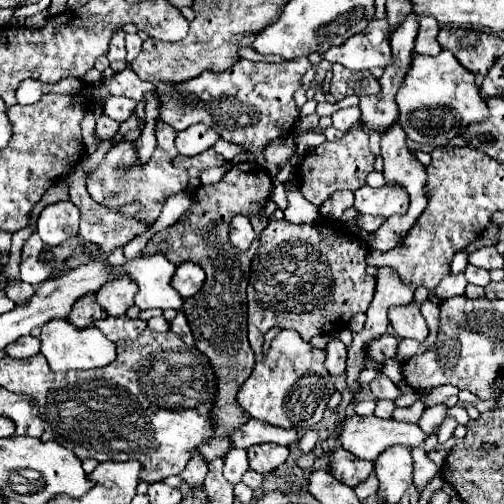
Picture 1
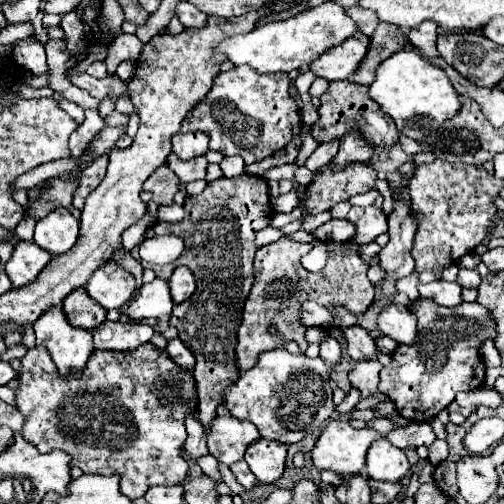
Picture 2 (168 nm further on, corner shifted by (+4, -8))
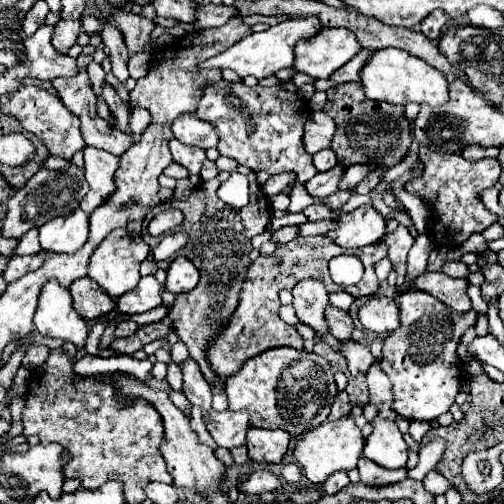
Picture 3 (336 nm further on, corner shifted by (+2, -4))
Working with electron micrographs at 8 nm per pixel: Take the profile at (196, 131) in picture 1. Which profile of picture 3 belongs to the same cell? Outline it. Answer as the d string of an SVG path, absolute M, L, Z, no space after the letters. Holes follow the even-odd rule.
M184 114L176 118L172 124L172 132L174 132L174 138L186 146L208 150L218 144L216 130L208 122L198 120L194 114Z

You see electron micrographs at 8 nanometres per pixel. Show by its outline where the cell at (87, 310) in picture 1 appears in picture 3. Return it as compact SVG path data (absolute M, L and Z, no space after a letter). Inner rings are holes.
M88 276L72 282L72 286L68 290L74 298L74 310L84 320L94 320L94 318L110 312L116 306L116 302L112 302L112 298L108 294L104 294L100 290L100 286L94 284L94 280L90 280Z

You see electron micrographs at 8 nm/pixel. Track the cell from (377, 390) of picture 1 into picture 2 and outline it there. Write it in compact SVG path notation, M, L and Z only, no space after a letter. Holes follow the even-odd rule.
M362 360L358 362L348 378L356 390L360 390L360 400L378 394L378 374L382 370L382 364L378 360Z

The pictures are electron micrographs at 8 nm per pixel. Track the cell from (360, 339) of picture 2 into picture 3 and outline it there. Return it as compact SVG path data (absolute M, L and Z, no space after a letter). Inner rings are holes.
M328 306L326 316L328 316L328 324L330 324L332 336L336 340L340 340L340 342L350 342L352 340L352 332L354 332L354 322L352 322L350 314L344 312L344 310Z

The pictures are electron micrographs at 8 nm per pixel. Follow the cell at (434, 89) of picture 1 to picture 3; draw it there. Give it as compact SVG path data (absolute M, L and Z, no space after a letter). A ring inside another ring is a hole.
M400 48L376 50L372 54L372 60L368 60L366 68L362 68L362 84L370 100L380 100L380 102L398 104L398 106L406 106L410 102L440 106L450 100L446 76L440 74L430 64L426 64L424 60L420 60L418 56L412 56Z

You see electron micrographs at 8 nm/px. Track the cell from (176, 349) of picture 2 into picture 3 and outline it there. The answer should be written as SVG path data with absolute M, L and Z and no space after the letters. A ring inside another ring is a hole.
M188 358L184 360L182 366L182 376L184 376L184 384L182 384L182 394L190 400L192 406L200 406L204 412L212 410L212 388L208 388L208 382L204 380L198 364Z

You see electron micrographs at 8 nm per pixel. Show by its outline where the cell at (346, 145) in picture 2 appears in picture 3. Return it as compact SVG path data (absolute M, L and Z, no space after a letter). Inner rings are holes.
M338 162L332 170L318 172L314 178L310 178L310 180L306 182L308 194L314 196L314 198L324 198L324 196L336 192L336 190L338 190L338 182L340 182L340 178L344 176L344 170L346 170L346 166L344 166L342 162Z

